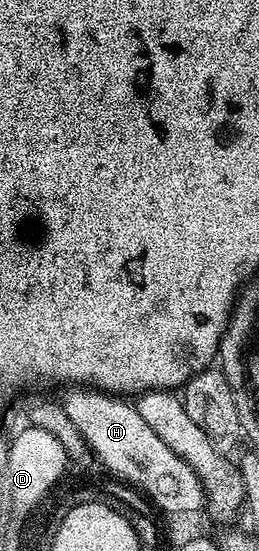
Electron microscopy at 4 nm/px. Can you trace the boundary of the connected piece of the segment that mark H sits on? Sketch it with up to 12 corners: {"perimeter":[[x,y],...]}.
{"perimeter":[[79,384],[60,403],[91,453],[165,515],[203,484],[135,405]]}

